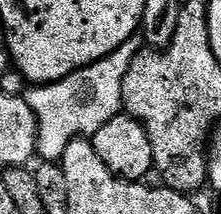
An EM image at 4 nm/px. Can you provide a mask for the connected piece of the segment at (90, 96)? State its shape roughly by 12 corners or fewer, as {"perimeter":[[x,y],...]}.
{"perimeter":[[137,43],[27,87],[37,155],[61,161],[122,111]]}

